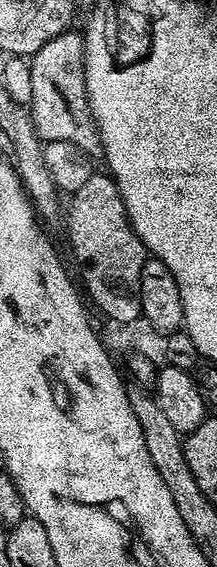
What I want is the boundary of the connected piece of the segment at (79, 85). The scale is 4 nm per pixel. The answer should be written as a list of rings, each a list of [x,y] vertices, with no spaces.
[[[63,32],[48,40],[29,59],[31,86],[28,89],[28,109],[40,139],[46,142],[69,142],[85,155],[98,156],[102,154],[102,142],[99,140],[98,127],[94,125],[94,117],[88,109],[83,67],[70,66],[69,60],[62,58],[69,50],[81,51],[84,46],[81,33],[70,33]]]

